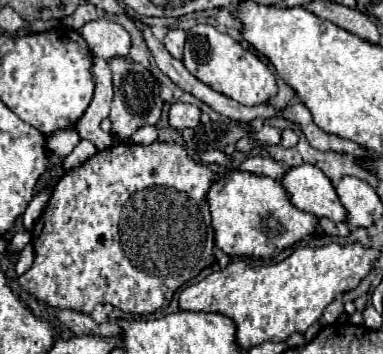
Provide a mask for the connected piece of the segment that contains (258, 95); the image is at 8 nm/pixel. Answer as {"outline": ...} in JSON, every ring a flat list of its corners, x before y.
{"outline":[[198,23,188,31,182,63,202,83,206,83,208,87,216,89,218,93,224,93,226,97,230,97,242,105,260,105,278,93,276,77,272,75,268,65,264,61,260,61,258,55,244,49,228,33,222,33,222,31,214,29,212,25]]}

